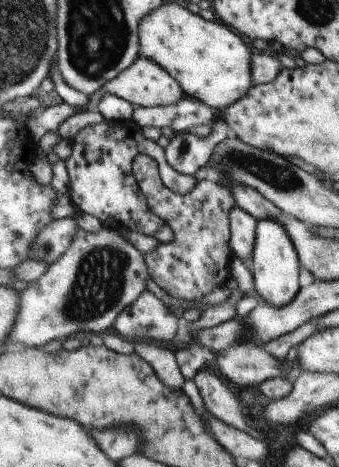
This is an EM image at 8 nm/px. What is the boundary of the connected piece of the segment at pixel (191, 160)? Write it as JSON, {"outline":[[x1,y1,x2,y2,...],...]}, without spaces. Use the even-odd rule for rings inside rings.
{"outline":[[221,116,213,124,212,134,208,138,197,138,188,131,176,132,175,135,165,149,165,160,180,175,194,175,208,165,214,148,221,141,235,136,232,128,227,128,221,120]]}

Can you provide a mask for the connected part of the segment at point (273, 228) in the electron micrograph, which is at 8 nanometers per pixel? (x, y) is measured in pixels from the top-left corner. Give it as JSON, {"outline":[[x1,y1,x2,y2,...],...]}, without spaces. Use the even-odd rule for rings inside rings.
{"outline":[[256,220,256,242,252,252,253,281,260,295,268,304,282,308,290,304,300,290,300,263,297,252,284,230,284,226,276,220]]}

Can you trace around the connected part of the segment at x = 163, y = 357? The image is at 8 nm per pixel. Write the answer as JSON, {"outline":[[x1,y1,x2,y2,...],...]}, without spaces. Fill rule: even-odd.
{"outline":[[134,342,134,352,150,364,162,381,164,386,181,390,184,386,185,378,178,370,178,363,168,348,162,348,158,343,150,344,150,342]]}

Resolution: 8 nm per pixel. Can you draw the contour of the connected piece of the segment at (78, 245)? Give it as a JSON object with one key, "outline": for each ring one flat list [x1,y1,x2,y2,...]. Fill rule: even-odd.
{"outline":[[104,226,97,233,89,233,79,228,74,234,70,248,56,262,50,264,46,274,31,282,26,290,20,291,20,306,14,318,14,326,6,338,6,344,39,347,52,340,68,339,76,332,104,334,112,330,116,318,124,308,134,304,148,291,149,278,144,254,138,252,130,242,126,242,122,233]]}

